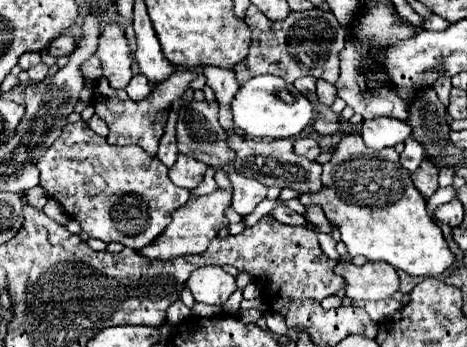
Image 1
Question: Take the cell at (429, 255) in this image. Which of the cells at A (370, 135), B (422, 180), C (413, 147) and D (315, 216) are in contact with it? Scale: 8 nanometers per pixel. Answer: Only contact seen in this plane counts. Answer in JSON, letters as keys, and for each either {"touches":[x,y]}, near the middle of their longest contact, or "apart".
{"A":{"touches":[370,147]},"B":{"touches":[416,187]},"C":{"touches":[403,165]},"D":{"touches":[322,211]}}

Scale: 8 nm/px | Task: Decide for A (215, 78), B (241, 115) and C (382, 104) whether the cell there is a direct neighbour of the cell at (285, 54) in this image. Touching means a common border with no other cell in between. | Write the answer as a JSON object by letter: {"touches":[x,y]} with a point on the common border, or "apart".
{"A":{"touches":[235,77]},"B":{"touches":[268,74]},"C":{"touches":[339,62]}}

